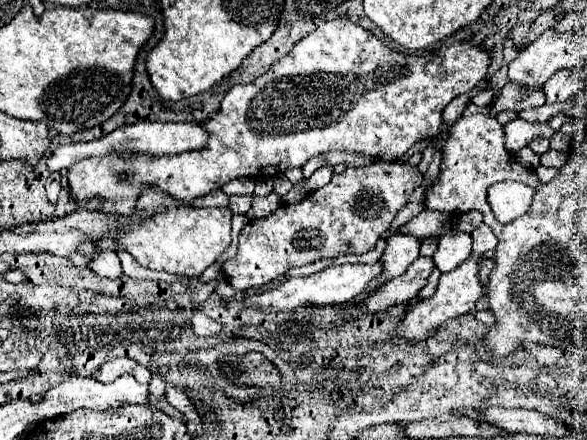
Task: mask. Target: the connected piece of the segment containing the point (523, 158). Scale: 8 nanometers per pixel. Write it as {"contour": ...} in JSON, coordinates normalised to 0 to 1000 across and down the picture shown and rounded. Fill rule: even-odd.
{"contour":[[[899,332],[879,350],[881,366],[898,384],[911,386],[920,375],[920,355],[911,350]]]}

